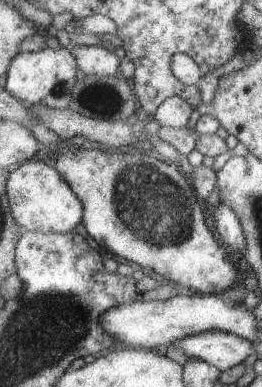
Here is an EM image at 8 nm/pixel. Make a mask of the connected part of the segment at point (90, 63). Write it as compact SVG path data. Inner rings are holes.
M75 46L73 48L78 66L88 76L98 78L125 78L120 73L120 58L101 46Z

